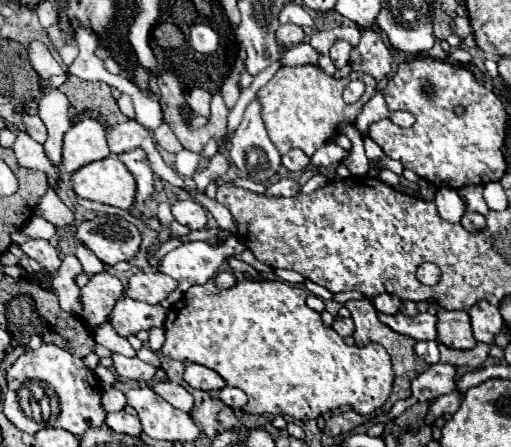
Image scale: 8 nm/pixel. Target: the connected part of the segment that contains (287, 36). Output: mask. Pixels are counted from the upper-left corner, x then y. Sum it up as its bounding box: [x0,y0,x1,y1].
[277,24,303,46]

